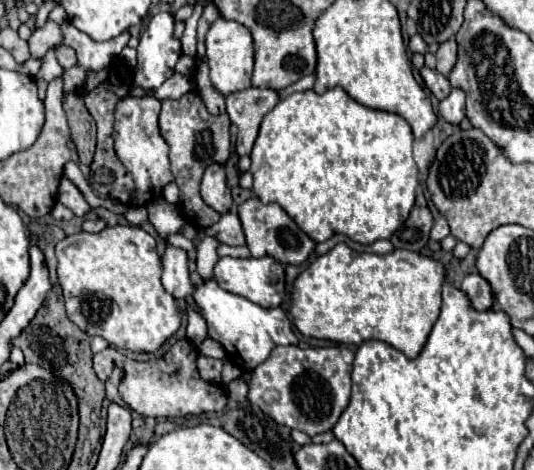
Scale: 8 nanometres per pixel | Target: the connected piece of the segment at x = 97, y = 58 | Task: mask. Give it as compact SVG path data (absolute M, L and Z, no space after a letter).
M69 21L61 25L61 33L63 33L63 43L75 49L77 65L83 71L107 69L109 63L113 63L121 55L123 47L129 41L129 33L121 33L117 39L97 43L89 35L77 31Z

